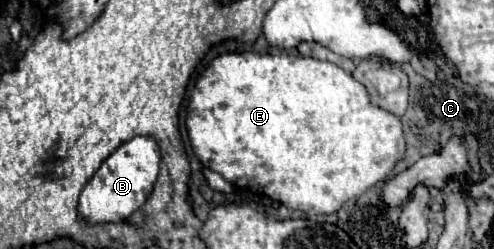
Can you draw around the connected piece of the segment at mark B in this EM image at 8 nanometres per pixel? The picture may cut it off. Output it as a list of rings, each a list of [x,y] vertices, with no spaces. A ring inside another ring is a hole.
[[[136,136],[130,142],[122,144],[112,156],[108,156],[98,172],[90,178],[86,188],[80,194],[78,212],[90,224],[102,222],[122,222],[132,212],[136,212],[152,192],[152,186],[158,178],[160,168],[160,152],[158,144],[152,138]]]

